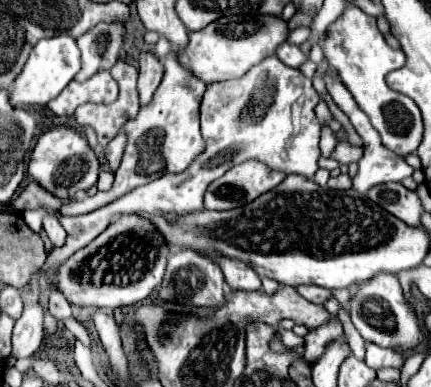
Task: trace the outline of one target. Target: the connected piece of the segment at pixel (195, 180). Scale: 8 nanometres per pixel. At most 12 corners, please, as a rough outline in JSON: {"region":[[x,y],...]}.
{"region":[[277,55],[209,83],[205,151],[87,215],[61,217],[53,271],[121,213],[203,209],[207,185],[255,159],[311,179],[319,95]]}

